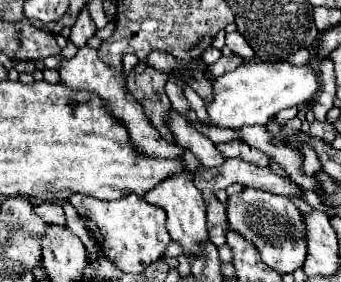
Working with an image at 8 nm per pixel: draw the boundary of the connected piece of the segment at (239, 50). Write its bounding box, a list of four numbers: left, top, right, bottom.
[225,32,253,58]

